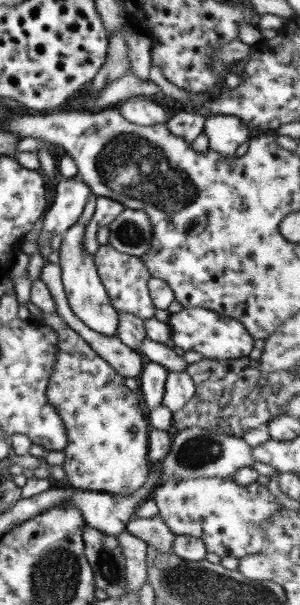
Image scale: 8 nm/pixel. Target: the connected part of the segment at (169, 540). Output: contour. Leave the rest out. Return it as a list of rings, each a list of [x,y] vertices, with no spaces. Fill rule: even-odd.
[[[159,513],[152,517],[131,518],[126,524],[126,531],[147,545],[154,546],[159,555],[173,553],[176,534],[167,526]]]

